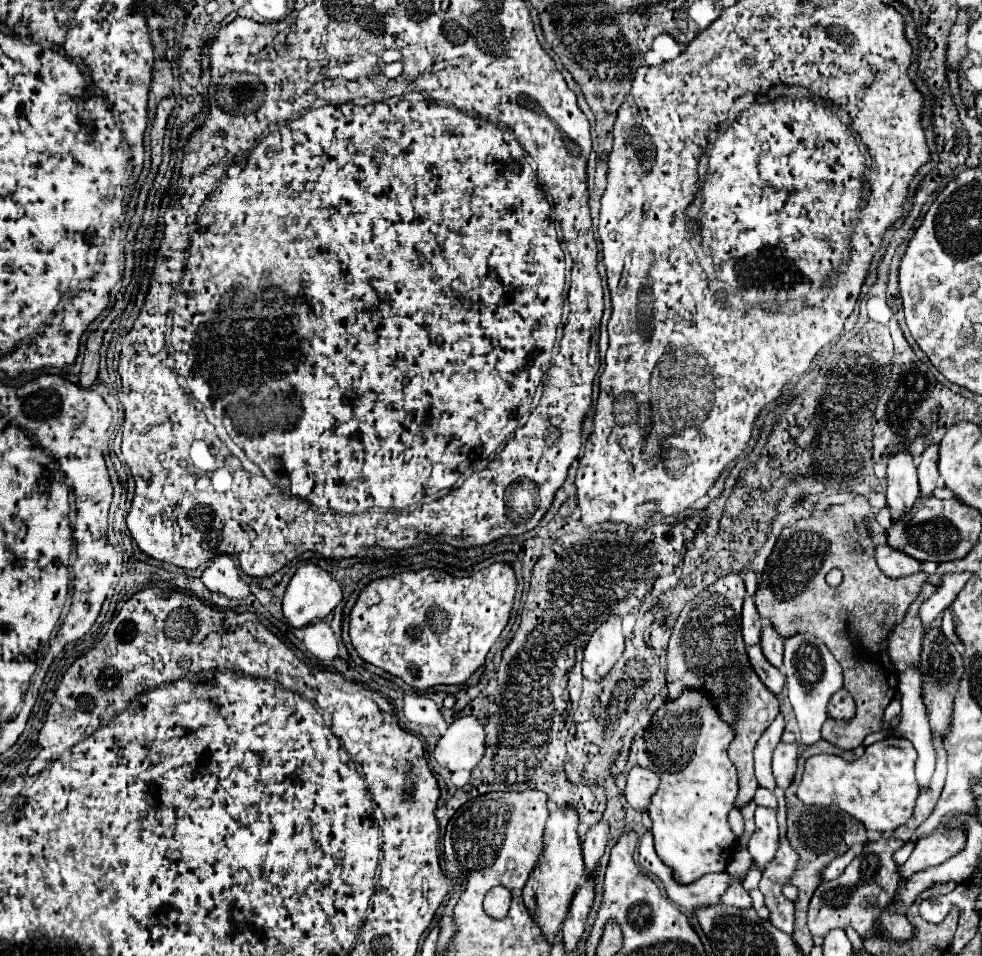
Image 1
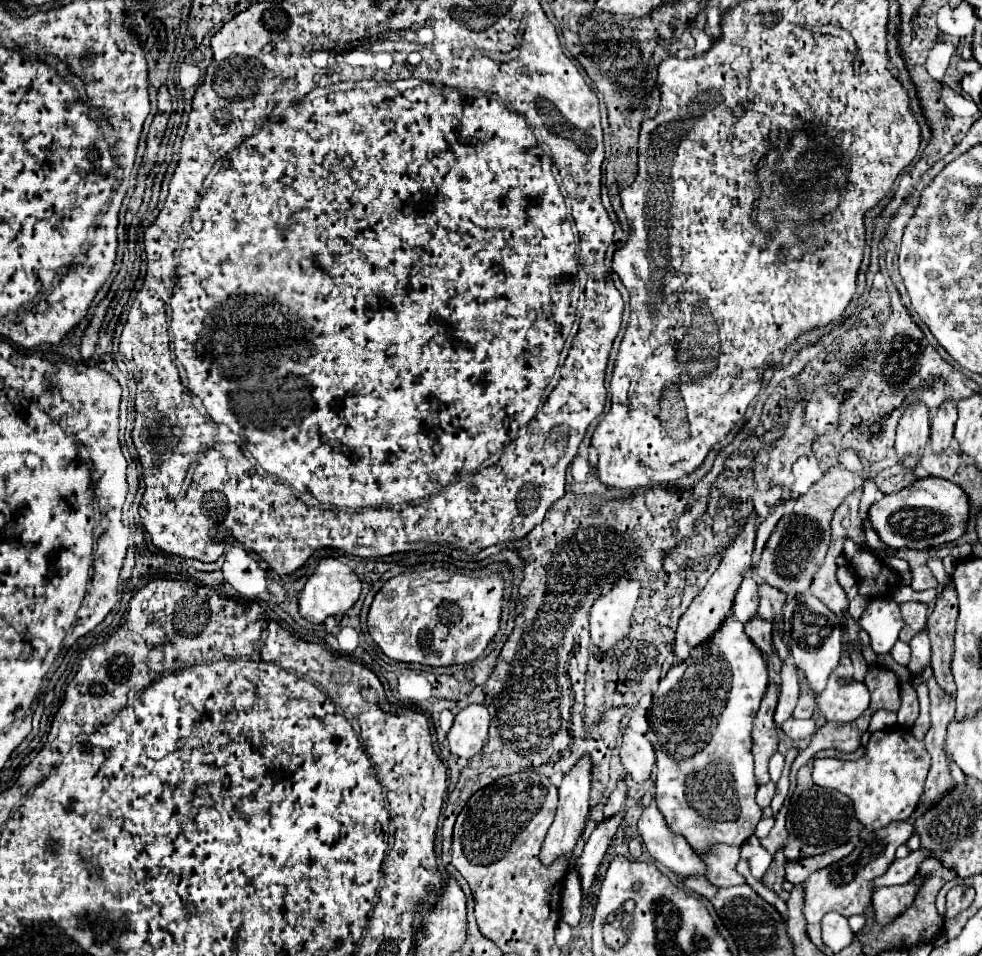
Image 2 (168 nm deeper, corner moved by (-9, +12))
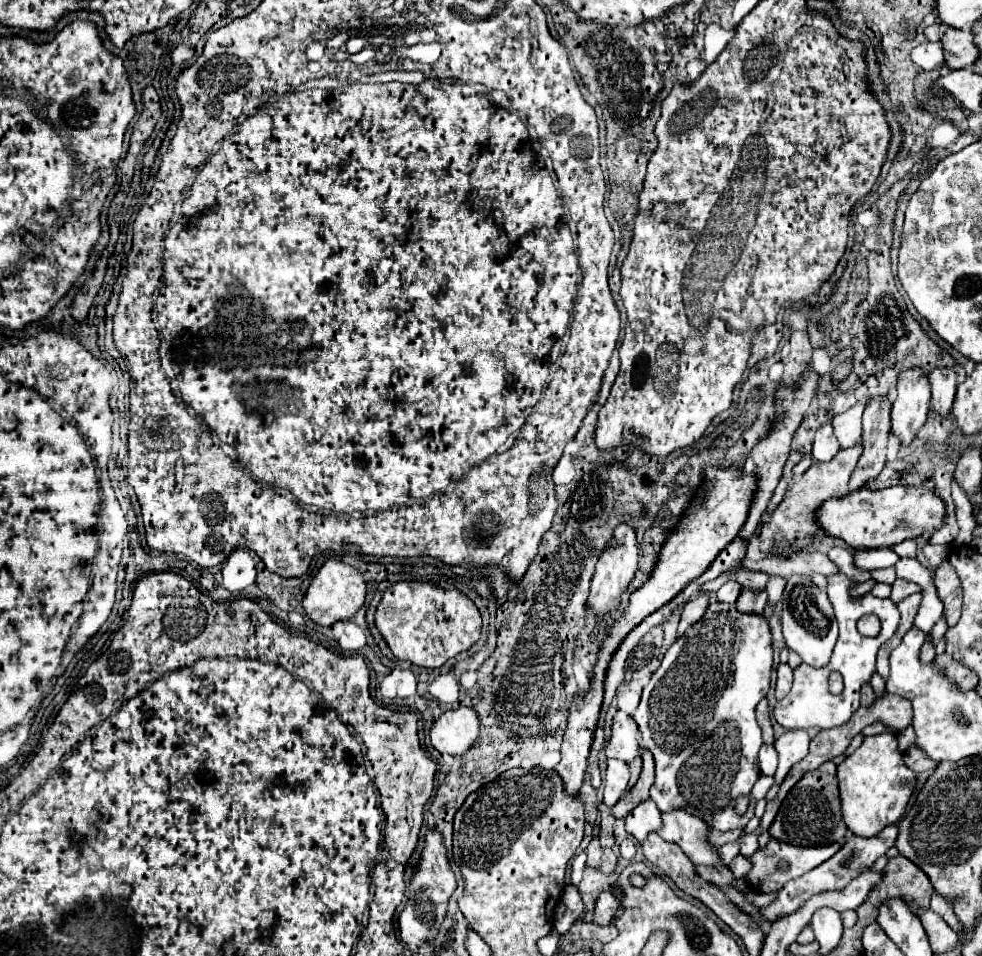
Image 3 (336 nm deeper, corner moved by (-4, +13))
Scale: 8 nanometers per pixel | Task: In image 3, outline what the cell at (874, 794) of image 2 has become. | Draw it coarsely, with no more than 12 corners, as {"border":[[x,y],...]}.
{"border":[[891,733],[837,767],[843,821],[873,837],[915,789]]}

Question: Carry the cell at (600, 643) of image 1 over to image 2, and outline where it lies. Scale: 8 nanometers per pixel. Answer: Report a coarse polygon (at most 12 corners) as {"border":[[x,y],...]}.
{"border":[[620,578],[594,602],[590,636],[608,652],[628,636],[638,582]]}

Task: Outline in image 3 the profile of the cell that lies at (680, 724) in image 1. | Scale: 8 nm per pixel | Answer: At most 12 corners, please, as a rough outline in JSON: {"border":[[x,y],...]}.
{"border":[[709,603],[633,715],[651,799],[717,831],[759,777],[767,617]]}

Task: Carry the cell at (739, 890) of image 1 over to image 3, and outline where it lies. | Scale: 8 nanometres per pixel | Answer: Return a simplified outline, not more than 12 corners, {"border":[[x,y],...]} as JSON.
{"border":[[683,809],[661,813],[657,833],[695,865],[719,863],[707,825]]}

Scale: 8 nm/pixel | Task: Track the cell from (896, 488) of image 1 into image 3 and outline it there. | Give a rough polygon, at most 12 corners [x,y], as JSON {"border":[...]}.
{"border":[[921,367],[897,377],[893,437],[909,445],[927,419],[931,387]]}

